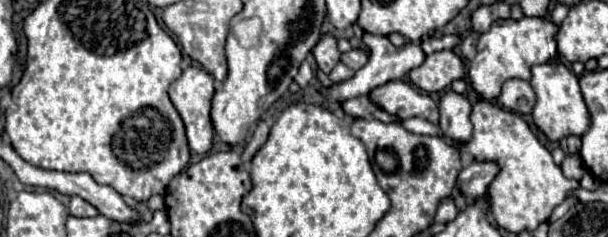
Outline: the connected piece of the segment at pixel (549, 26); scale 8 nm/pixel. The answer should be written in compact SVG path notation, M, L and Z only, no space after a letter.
M523 17L521 21L497 21L493 27L479 37L477 43L477 55L469 65L469 79L471 87L477 91L477 95L485 101L493 101L501 95L501 87L509 79L531 79L531 65L533 63L545 63L549 57L557 53L555 45L555 33L557 25L553 25L549 19L529 19Z

